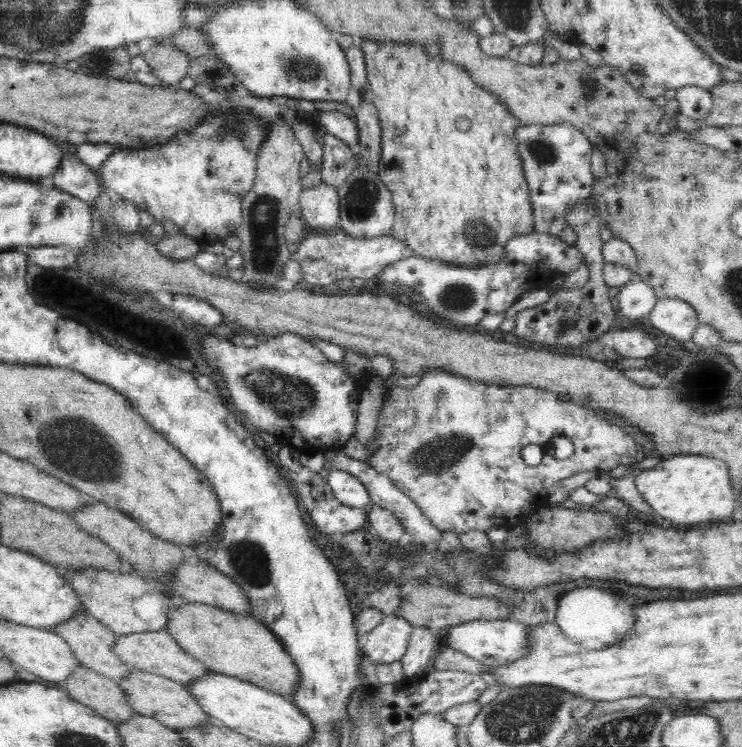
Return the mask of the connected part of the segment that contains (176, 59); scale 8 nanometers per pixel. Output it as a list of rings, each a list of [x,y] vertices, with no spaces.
[[[156,43],[143,56],[149,68],[165,85],[177,85],[189,72],[191,59],[168,44]]]

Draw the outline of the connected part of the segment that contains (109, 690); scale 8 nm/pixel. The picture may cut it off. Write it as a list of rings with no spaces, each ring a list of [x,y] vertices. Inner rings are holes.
[[[82,664],[68,679],[56,684],[80,704],[85,704],[106,720],[118,725],[135,714],[126,702],[118,681],[105,678]]]

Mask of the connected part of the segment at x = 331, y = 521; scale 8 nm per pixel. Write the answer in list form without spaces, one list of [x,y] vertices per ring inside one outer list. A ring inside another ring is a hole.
[[[292,446],[284,447],[279,450],[278,460],[282,464],[282,468],[288,472],[290,480],[293,482],[300,502],[310,514],[317,531],[325,534],[334,535],[337,533],[350,533],[358,529],[367,527],[367,510],[368,507],[354,508],[352,506],[344,506],[335,496],[327,479],[323,478],[320,473],[312,472],[308,467],[300,463],[301,451]]]

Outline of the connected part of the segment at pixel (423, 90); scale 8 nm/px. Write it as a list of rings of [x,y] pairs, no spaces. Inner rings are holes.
[[[360,40],[358,44],[363,51],[366,60],[366,69],[368,76],[368,98],[374,103],[379,115],[380,127],[382,127],[382,152],[379,162],[378,175],[382,182],[390,190],[394,211],[396,211],[396,220],[392,227],[392,234],[396,240],[404,242],[407,247],[416,256],[424,258],[435,258],[448,264],[456,266],[482,266],[482,264],[492,264],[506,260],[506,242],[514,236],[522,236],[535,230],[533,208],[531,206],[530,190],[525,179],[523,164],[519,154],[517,154],[517,140],[514,138],[514,132],[519,125],[514,115],[510,113],[507,107],[498,101],[498,97],[492,93],[480,88],[472,81],[468,71],[462,67],[444,61],[442,56],[434,58],[429,57],[426,47],[421,44],[400,44],[390,42],[377,42],[377,40]]]

